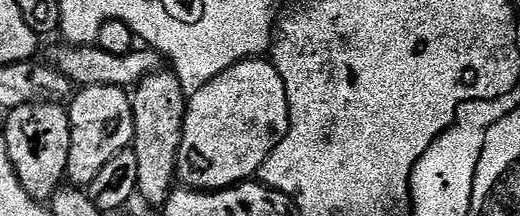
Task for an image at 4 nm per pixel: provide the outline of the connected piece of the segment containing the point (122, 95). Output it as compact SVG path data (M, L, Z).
M86 86L75 91L67 111L72 135L66 178L71 185L86 188L109 160L131 147L134 136L132 99L123 86Z

